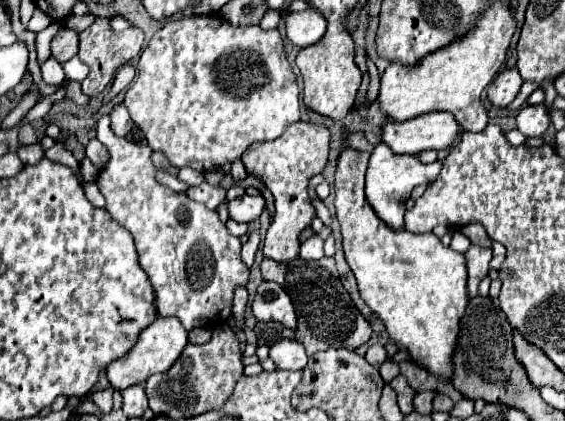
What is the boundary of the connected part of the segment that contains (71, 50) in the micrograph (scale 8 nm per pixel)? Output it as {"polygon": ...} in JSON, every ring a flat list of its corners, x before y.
{"polygon":[[63,27,51,41,51,55,59,61,65,63,71,57,75,57,79,51,79,35,73,29]]}

